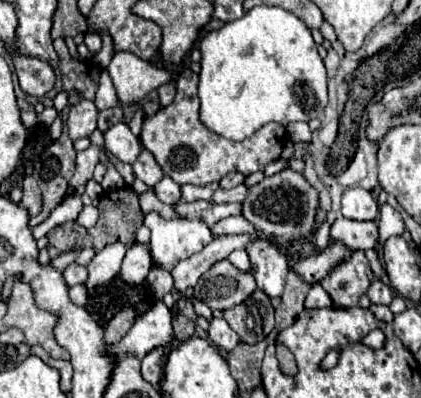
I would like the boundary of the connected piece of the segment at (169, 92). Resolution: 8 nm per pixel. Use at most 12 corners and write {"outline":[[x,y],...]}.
{"outline":[[175,80],[159,86],[159,108],[175,98]]}

